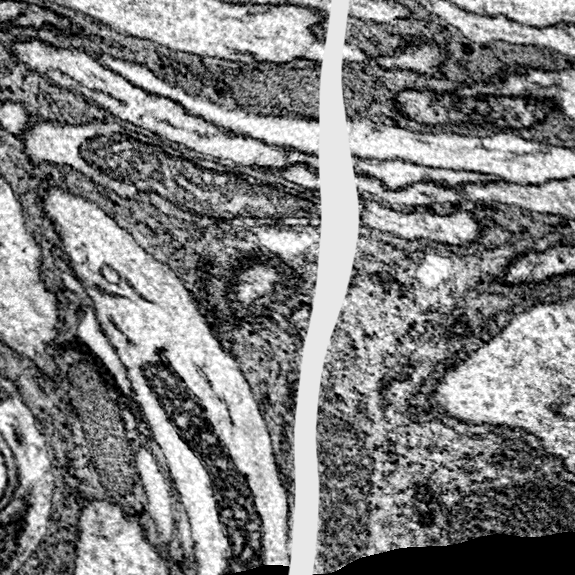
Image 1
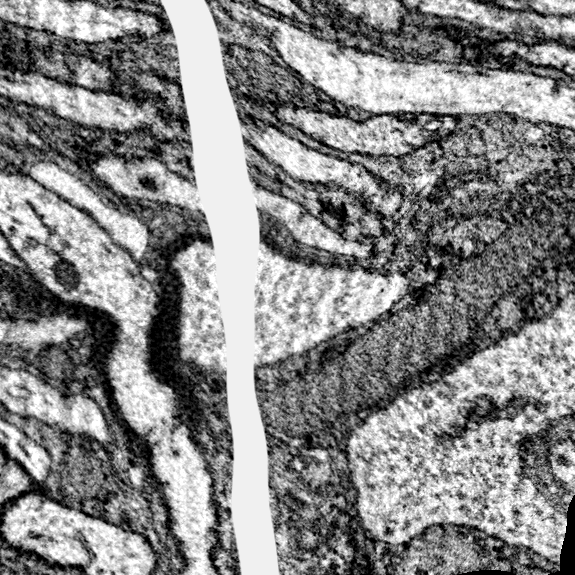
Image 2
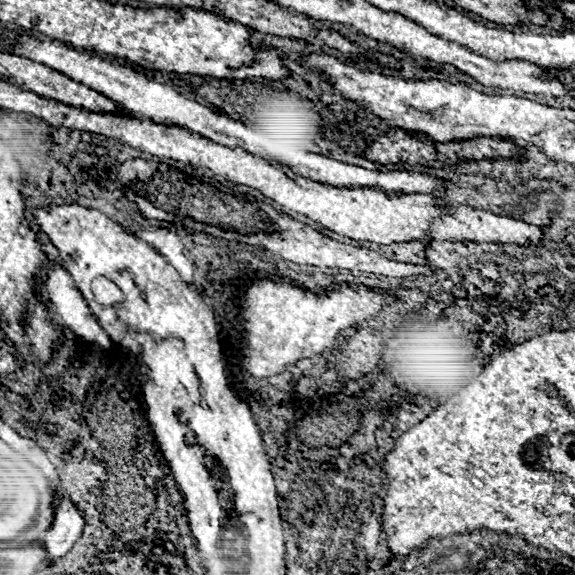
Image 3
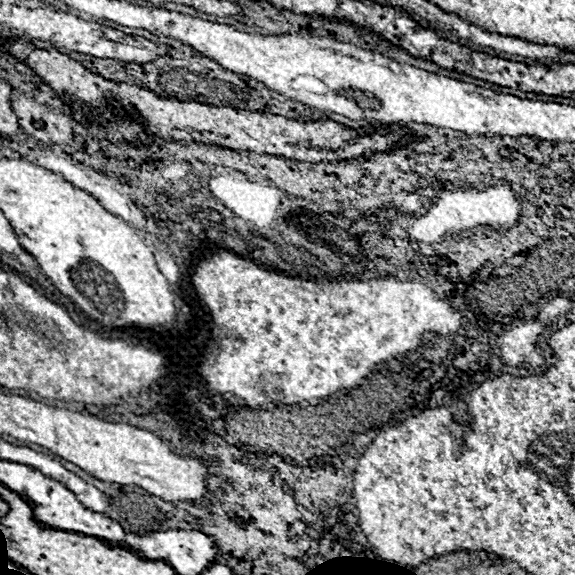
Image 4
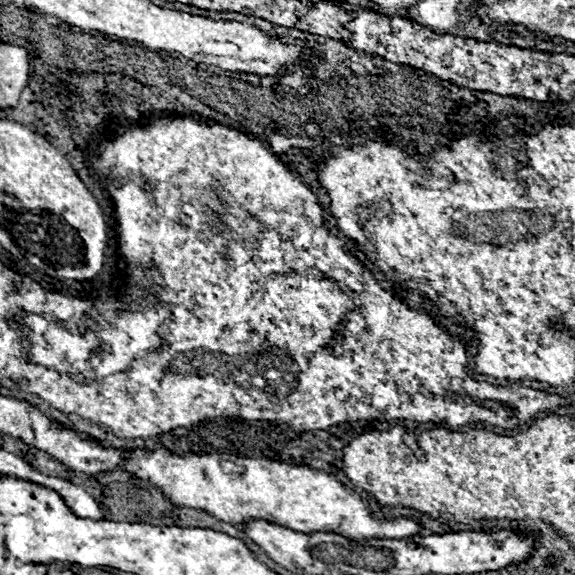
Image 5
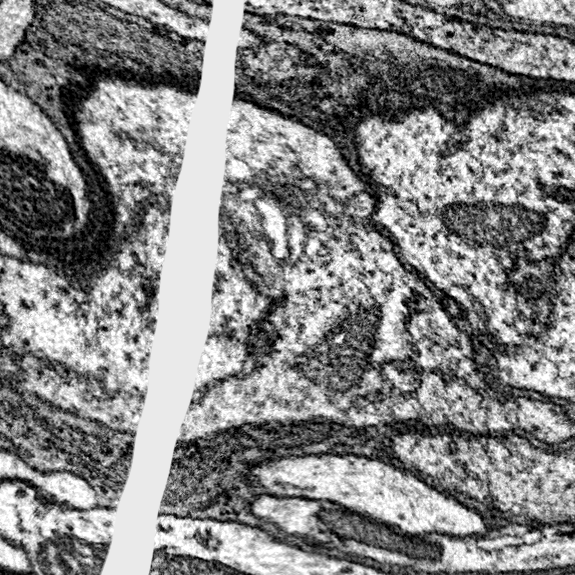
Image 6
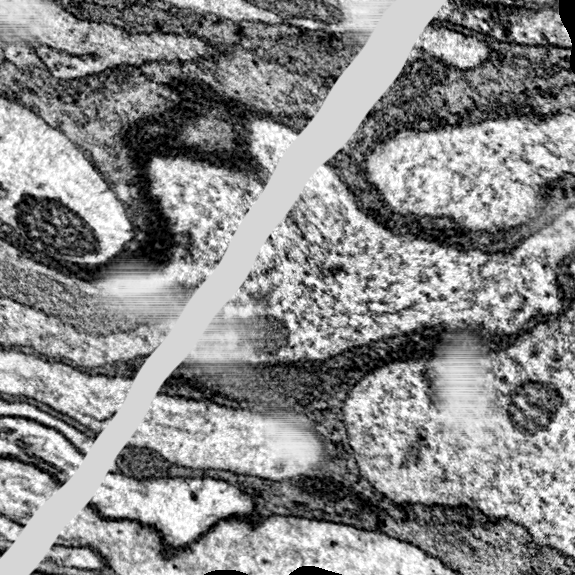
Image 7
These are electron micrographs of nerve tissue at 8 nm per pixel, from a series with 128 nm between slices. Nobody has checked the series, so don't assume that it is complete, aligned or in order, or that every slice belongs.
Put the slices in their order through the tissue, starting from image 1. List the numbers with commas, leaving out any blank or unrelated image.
1, 3, 2, 4, 7, 5, 6

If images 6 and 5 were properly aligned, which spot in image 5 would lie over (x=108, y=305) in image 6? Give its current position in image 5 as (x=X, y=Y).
(x=104, y=320)

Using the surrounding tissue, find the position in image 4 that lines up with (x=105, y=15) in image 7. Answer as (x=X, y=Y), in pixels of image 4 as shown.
(x=130, y=73)

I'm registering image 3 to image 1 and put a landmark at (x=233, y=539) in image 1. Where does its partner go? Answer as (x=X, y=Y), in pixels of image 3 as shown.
(x=232, y=570)

